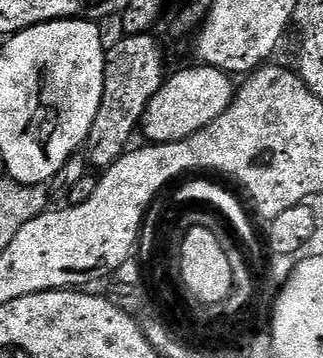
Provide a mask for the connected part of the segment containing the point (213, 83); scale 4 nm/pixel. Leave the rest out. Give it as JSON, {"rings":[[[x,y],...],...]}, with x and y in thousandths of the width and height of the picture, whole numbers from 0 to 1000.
{"rings":[[[613,187],[533,198],[508,223],[498,251],[474,263],[474,274],[455,288],[437,349],[446,394],[520,402],[585,385],[647,352],[647,341],[669,335],[715,293],[715,277],[728,271],[731,226],[715,226],[724,221],[678,190]]]}

